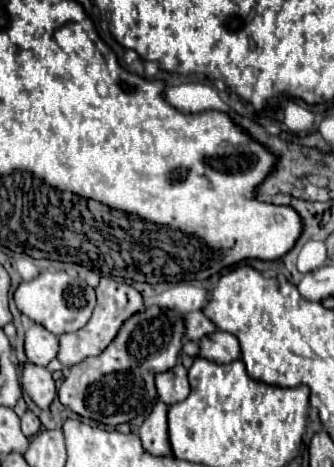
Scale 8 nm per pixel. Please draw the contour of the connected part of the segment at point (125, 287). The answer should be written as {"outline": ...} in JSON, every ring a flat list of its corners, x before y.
{"outline":[[102,278,98,288,96,288,96,296,98,296,98,304,96,304,96,310,92,314,92,318,88,320,86,326,82,326,80,330,72,332,72,334,62,334,60,336,60,350,58,350,58,360,64,364,64,366,74,366,78,362,82,362,84,358,88,356,96,356,96,354,102,354,108,344,116,338,116,334,120,332,122,324,138,314,138,312,144,312,144,302,142,302,142,294,132,288,130,284,126,282,118,282,118,280,112,280,112,278]]}

